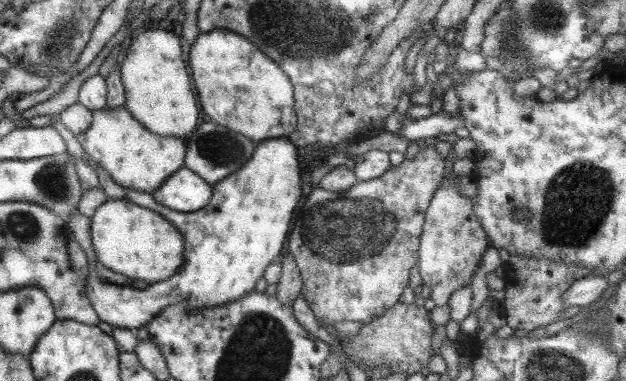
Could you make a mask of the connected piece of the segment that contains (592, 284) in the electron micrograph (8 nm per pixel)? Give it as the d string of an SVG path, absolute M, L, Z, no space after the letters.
M588 275L582 276L572 283L566 294L562 296L562 303L566 307L584 307L590 306L590 303L596 302L607 289L608 280L606 276Z

